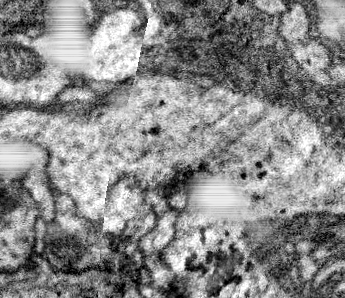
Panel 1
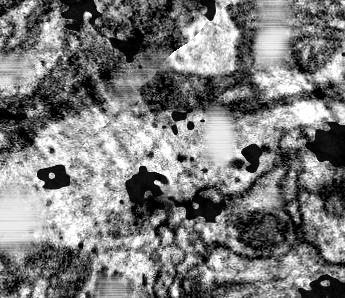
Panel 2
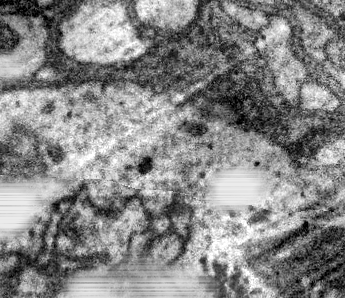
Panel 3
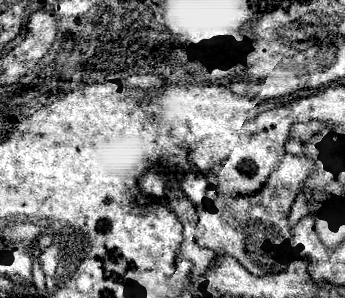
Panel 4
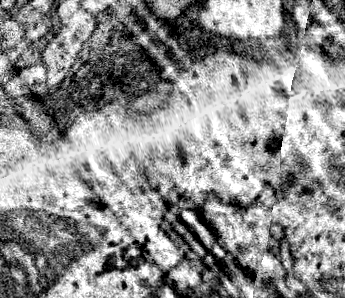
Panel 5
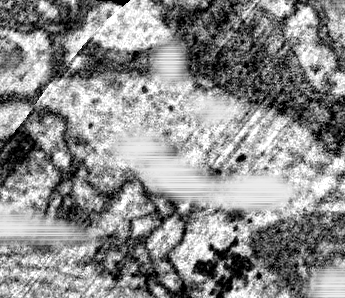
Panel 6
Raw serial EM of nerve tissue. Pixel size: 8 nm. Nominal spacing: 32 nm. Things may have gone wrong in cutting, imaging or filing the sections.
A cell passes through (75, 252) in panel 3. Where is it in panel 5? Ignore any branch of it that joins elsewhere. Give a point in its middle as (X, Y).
(249, 235)

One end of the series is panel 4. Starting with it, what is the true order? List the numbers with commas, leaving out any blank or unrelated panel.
4, 2, 1, 6, 3, 5

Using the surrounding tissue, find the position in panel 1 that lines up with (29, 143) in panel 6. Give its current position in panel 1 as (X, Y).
(8, 177)

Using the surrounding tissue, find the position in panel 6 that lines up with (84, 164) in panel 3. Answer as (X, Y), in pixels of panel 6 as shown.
(108, 152)

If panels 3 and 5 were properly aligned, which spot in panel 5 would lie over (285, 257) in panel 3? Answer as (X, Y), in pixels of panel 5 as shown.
(63, 237)

